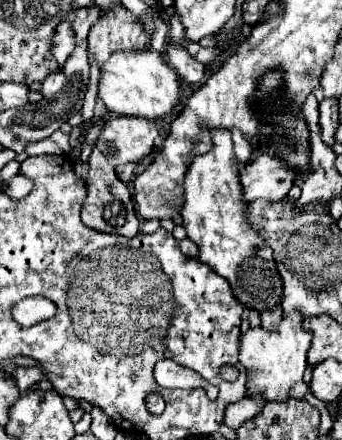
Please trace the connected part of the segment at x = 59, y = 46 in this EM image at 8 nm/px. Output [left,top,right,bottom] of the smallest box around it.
[51,19,75,67]

